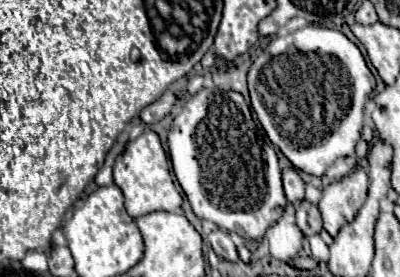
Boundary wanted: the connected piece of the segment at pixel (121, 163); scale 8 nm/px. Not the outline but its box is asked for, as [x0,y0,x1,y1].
[114,131,182,217]

